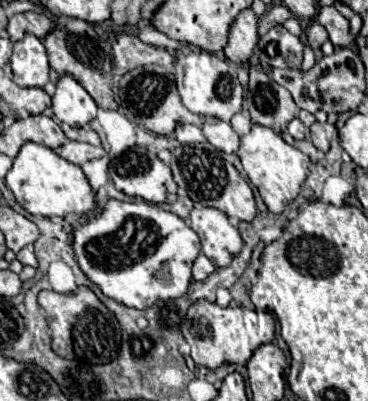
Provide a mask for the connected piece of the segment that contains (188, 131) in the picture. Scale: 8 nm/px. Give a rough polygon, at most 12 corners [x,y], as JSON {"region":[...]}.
{"region":[[180,124],[176,138],[180,144],[204,142],[204,134],[194,124]]}

